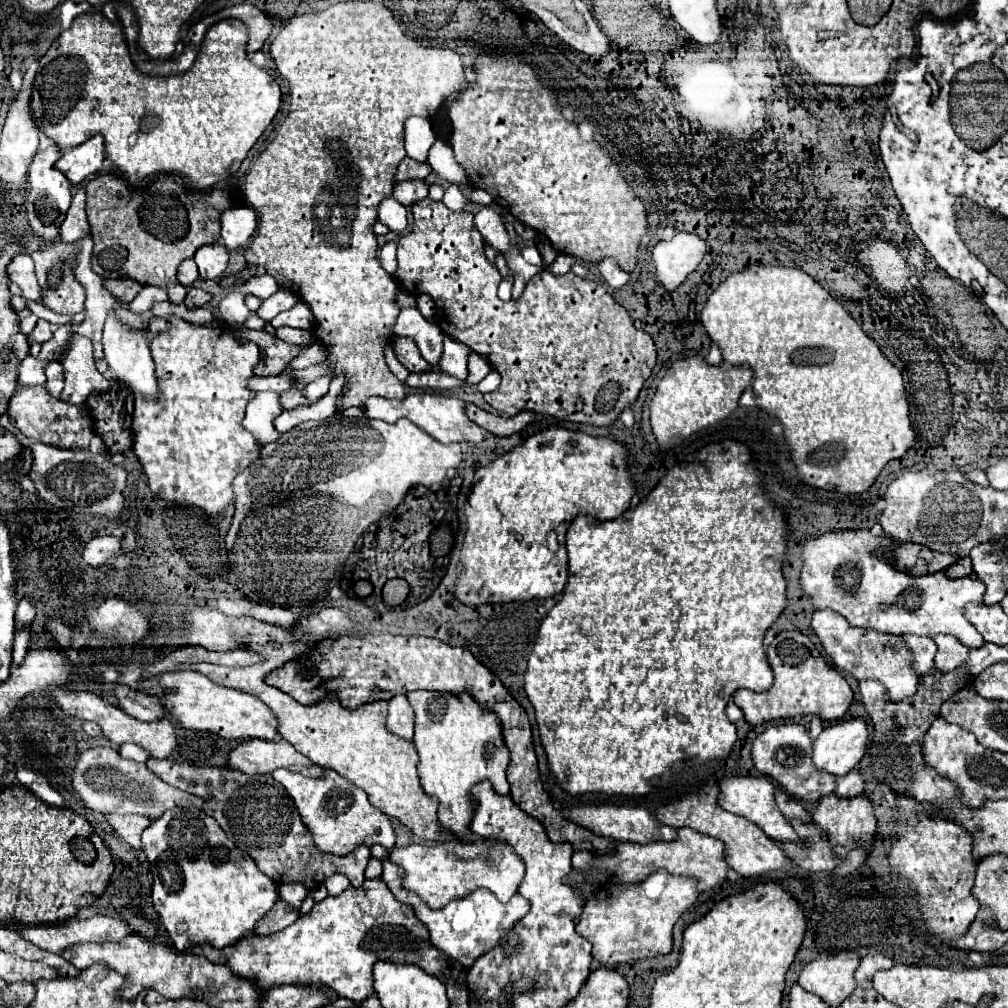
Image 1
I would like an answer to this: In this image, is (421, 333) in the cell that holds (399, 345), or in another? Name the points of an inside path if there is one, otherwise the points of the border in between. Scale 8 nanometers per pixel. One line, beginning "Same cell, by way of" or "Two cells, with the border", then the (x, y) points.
Two cells, with the border (396, 337), (413, 338), (421, 351), (421, 356), (430, 364), (431, 368)

